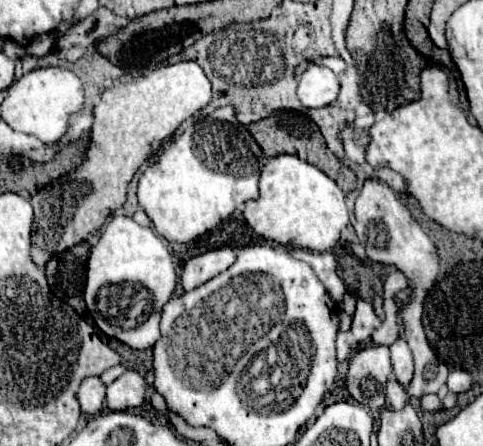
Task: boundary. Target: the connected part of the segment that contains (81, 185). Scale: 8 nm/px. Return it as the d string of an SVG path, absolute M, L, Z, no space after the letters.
M189 60L189 62L179 62L155 66L155 68L144 68L141 76L125 78L125 74L115 81L111 88L107 88L101 96L101 102L95 106L95 122L91 128L91 144L87 150L85 162L71 174L63 176L61 180L51 182L43 190L39 190L35 196L31 196L31 204L35 210L35 222L33 222L33 262L37 266L45 266L47 260L63 252L83 240L87 240L93 232L97 232L105 220L109 218L111 212L121 208L127 200L127 186L133 178L133 174L139 170L139 166L161 148L165 140L169 140L175 130L191 118L195 112L205 108L211 102L211 82L205 76L203 68Z

